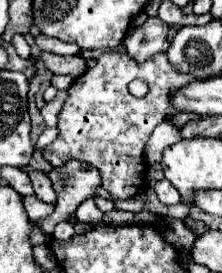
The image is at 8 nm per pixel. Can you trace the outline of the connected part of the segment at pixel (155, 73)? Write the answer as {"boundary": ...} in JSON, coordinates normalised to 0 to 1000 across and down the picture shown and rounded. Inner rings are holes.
{"boundary":[[[527,183],[464,190],[428,242],[392,249],[392,264],[320,308],[293,388],[257,425],[266,498],[203,542],[203,579],[239,608],[275,608],[311,579],[347,579],[446,615],[464,689],[527,733],[572,733],[626,711],[653,674],[644,630],[662,623],[644,535],[689,469],[788,418],[761,381],[761,344],[860,293],[878,286],[770,249],[743,198],[680,205],[653,234],[617,234],[572,198],[536,198]],[[608,286],[671,315],[671,337],[644,359],[599,352],[572,322]]]}

